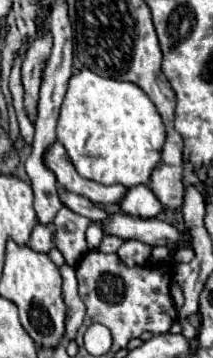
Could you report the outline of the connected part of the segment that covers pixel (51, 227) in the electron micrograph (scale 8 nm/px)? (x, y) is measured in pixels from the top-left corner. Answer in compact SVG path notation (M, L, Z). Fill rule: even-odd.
M37 223L33 227L29 247L35 251L43 251L43 253L47 253L51 247L55 247L55 223L47 223L47 225Z

